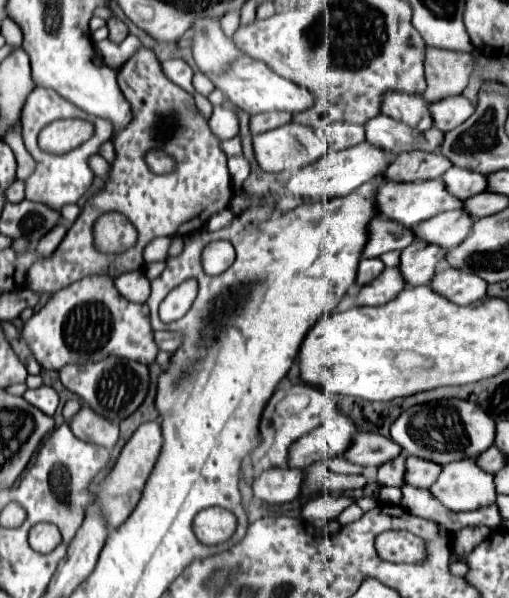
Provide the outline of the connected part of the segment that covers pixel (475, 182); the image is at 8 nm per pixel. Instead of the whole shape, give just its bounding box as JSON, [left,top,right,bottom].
[442,168,486,198]

